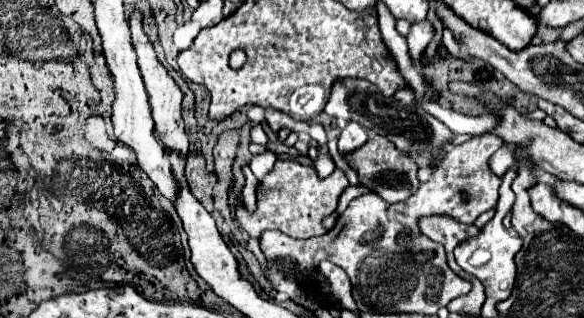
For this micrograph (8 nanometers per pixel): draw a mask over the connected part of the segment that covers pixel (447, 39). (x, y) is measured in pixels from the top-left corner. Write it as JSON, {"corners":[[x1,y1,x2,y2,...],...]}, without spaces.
{"corners":[[443,29,442,42,453,57,465,62,469,61,469,56,461,51,460,45,456,43,449,29]]}

